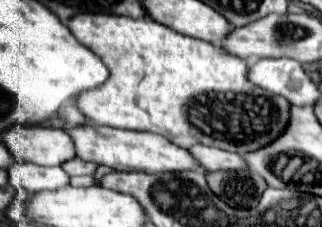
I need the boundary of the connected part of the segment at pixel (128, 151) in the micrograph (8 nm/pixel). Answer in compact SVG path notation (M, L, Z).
M84 123L78 127L64 127L64 131L72 137L76 157L84 161L92 161L96 165L106 165L114 171L142 171L142 173L164 173L164 171L186 171L186 169L196 169L206 173L192 155L178 147L172 145L166 137L146 133L146 131L122 131L114 127L96 127L92 123Z

